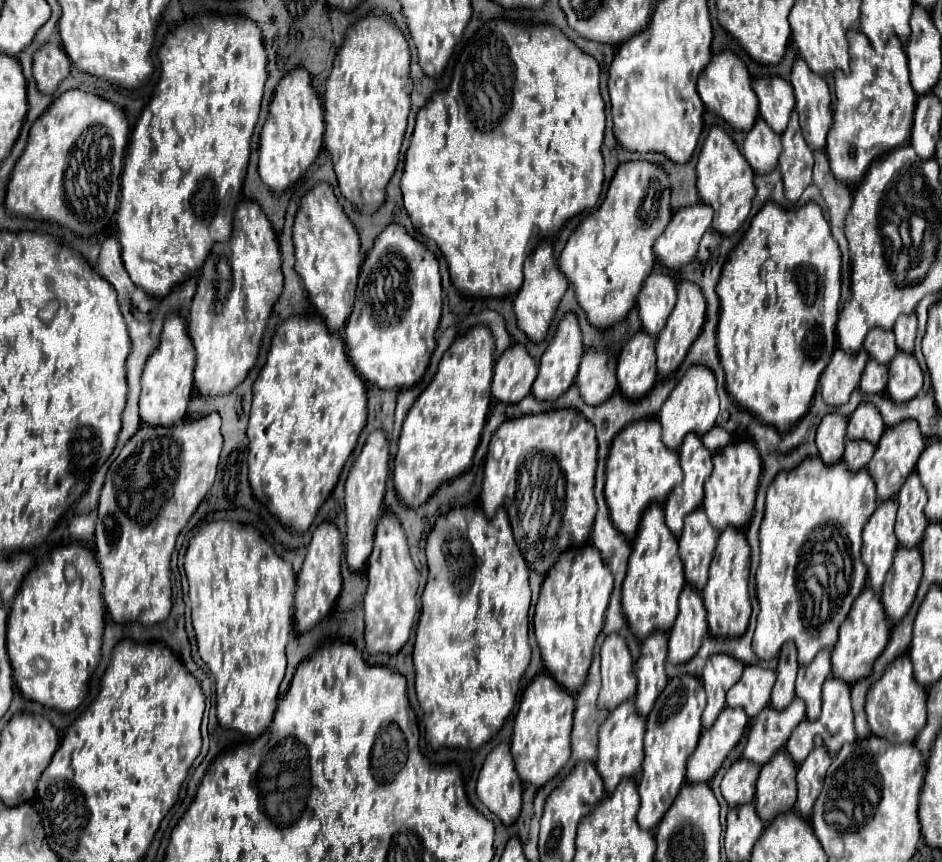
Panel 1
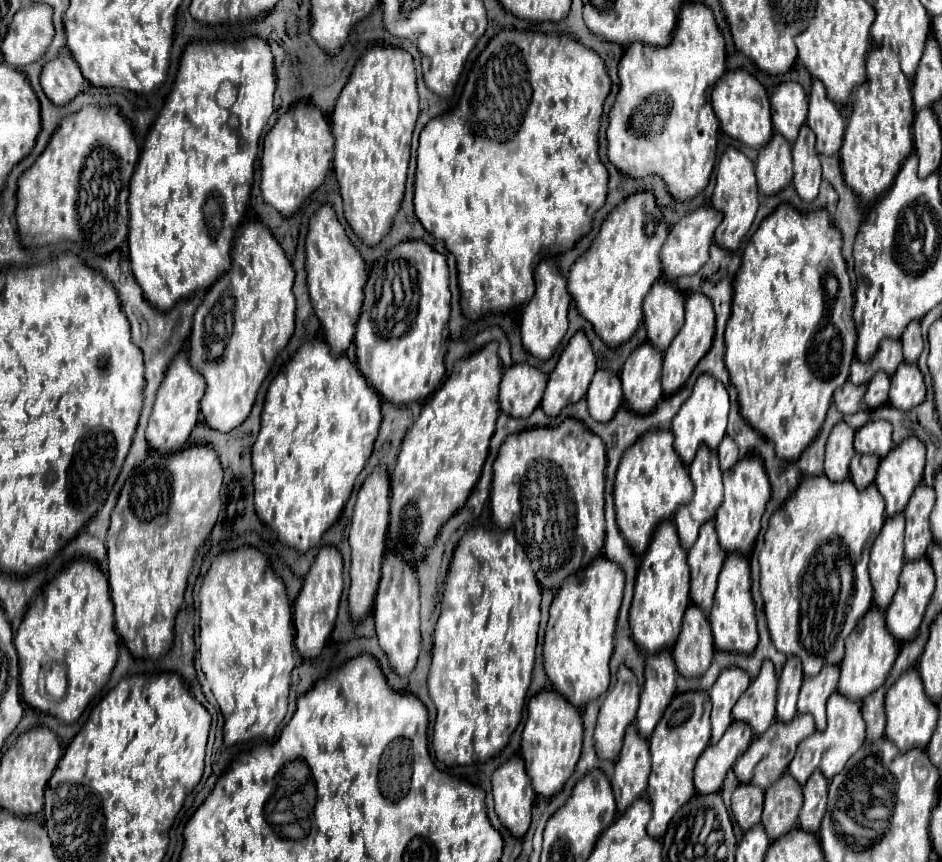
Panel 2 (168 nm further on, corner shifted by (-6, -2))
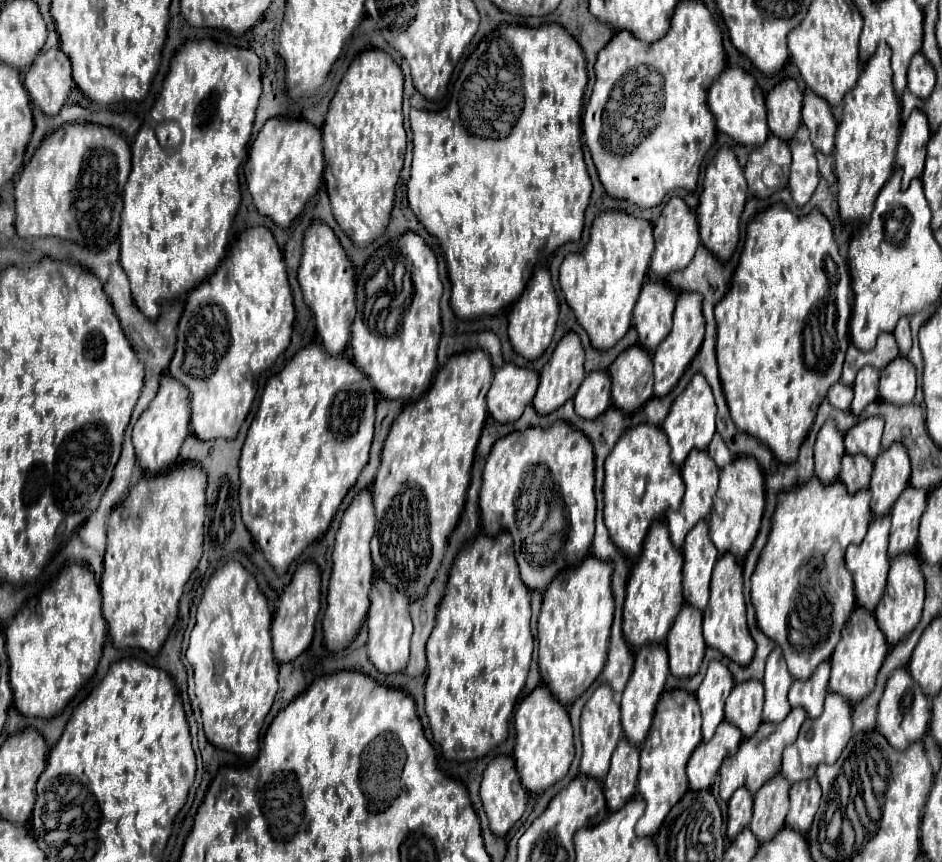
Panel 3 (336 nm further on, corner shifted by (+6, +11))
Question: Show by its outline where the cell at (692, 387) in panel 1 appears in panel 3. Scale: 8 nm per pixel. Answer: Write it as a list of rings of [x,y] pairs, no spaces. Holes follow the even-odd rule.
[[[701,373],[693,375],[693,379],[685,387],[685,391],[673,401],[673,405],[669,409],[669,415],[663,423],[663,431],[669,437],[671,461],[673,463],[681,465],[691,449],[707,449],[707,445],[709,445],[709,441],[715,433],[715,413],[717,413],[717,407],[715,407],[713,393],[711,393],[711,387],[709,387],[707,379]]]

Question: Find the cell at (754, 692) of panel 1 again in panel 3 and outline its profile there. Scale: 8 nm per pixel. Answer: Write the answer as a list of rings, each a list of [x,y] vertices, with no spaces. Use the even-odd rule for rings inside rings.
[[[749,679],[733,687],[727,705],[725,719],[737,725],[743,731],[743,737],[749,737],[761,725],[761,707],[763,707],[763,683]]]

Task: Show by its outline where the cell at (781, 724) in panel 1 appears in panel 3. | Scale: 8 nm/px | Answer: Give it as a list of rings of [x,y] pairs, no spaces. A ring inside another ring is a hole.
[[[793,707],[791,713],[781,723],[767,723],[765,721],[755,731],[755,735],[743,739],[739,751],[733,757],[725,759],[725,763],[721,765],[721,771],[719,771],[719,775],[721,775],[721,783],[719,783],[721,799],[727,801],[737,787],[745,787],[751,793],[755,793],[767,779],[771,779],[775,773],[779,773],[779,769],[781,769],[781,753],[783,753],[785,747],[789,747],[797,739],[799,727],[803,725],[805,717],[807,715],[805,715],[803,707]]]

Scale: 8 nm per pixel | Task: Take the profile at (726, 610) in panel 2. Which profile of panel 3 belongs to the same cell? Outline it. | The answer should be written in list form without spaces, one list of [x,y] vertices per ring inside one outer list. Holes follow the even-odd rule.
[[[721,555],[713,567],[711,579],[711,597],[707,609],[703,611],[703,637],[705,643],[725,657],[739,665],[747,665],[755,653],[755,641],[747,629],[747,613],[745,613],[745,599],[743,599],[743,569],[733,555]]]

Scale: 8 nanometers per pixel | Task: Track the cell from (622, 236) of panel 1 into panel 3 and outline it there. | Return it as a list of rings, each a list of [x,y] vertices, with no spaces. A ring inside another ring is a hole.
[[[613,209],[595,217],[589,243],[577,255],[567,255],[559,269],[561,291],[577,321],[587,331],[597,349],[613,347],[631,327],[631,313],[645,281],[653,253],[653,227],[645,219],[635,219],[627,211]]]

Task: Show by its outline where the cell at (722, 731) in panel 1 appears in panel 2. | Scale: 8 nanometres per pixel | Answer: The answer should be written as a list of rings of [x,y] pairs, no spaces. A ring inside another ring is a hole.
[[[733,722],[723,740],[705,748],[695,764],[695,788],[699,794],[713,794],[721,790],[721,784],[735,764],[735,760],[749,748],[753,732],[743,722]]]

